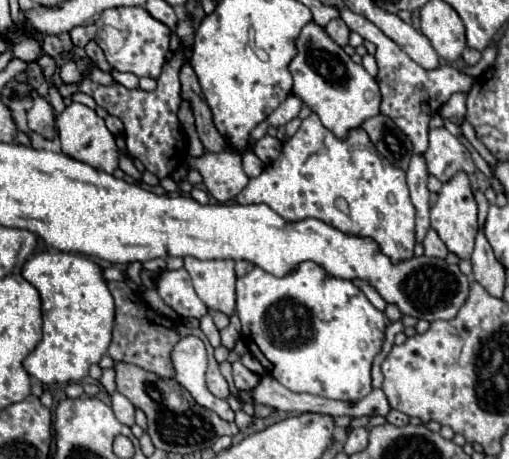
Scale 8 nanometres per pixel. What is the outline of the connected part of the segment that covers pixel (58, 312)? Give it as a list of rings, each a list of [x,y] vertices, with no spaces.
[[[41,252],[27,258],[21,276],[37,288],[37,292],[41,294],[41,308],[43,308],[43,338],[37,344],[37,348],[23,360],[23,368],[27,370],[29,376],[37,378],[43,384],[81,382],[87,376],[89,366],[101,360],[101,356],[107,352],[107,346],[111,342],[115,306],[107,282],[103,280],[101,266],[97,266],[93,260],[81,254]]]

